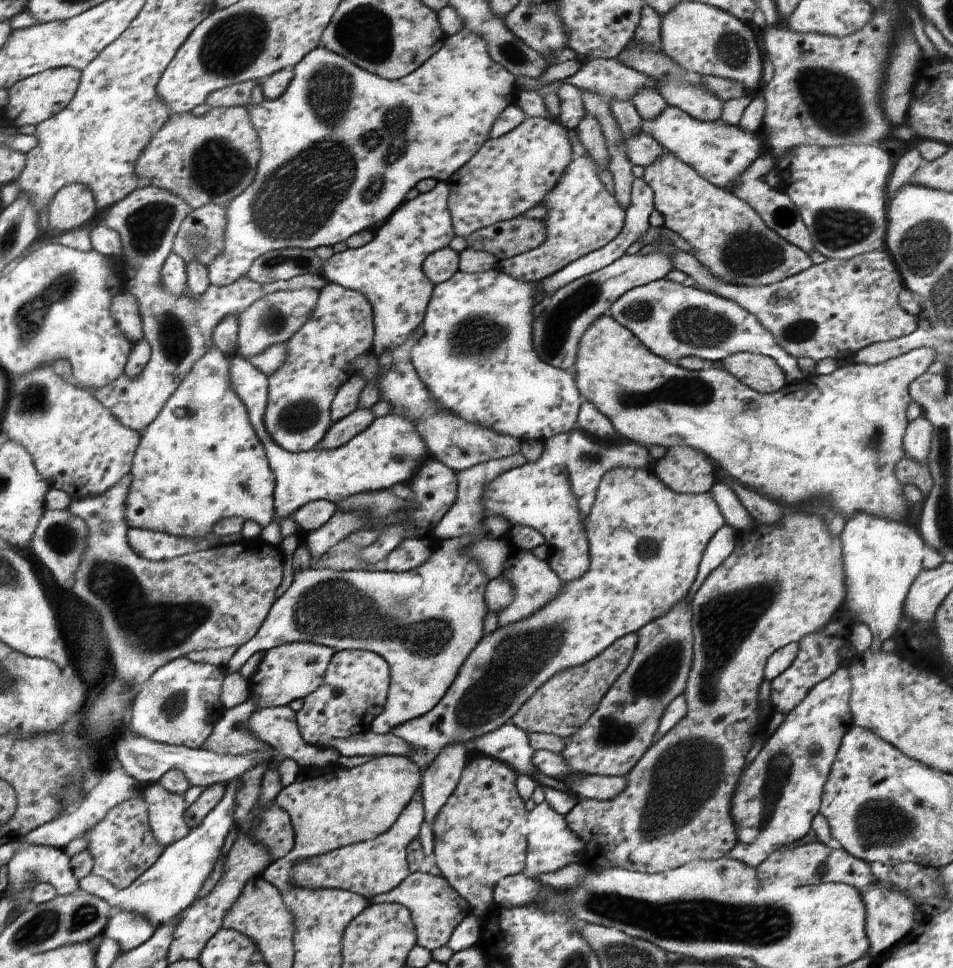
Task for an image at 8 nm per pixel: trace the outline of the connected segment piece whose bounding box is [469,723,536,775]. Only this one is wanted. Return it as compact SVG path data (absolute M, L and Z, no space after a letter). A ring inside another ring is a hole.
M506 723L491 733L473 739L469 744L493 759L506 763L517 774L536 771L531 763L533 748L530 746L528 735L521 728Z

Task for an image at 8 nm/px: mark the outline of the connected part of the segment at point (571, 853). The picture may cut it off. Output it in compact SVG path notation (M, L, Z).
M546 801L534 806L529 812L527 822L527 848L523 872L529 879L536 879L539 874L556 872L570 863L579 861L579 852L584 843L566 824L566 819L558 814Z

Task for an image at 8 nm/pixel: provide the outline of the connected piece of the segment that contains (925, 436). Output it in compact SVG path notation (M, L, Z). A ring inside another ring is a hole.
M923 415L909 422L903 438L905 456L921 465L927 465L932 433L932 423Z

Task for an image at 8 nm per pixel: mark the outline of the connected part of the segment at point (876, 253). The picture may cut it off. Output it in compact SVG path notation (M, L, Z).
M650 227L643 238L638 240L642 246L656 241L659 242L658 250L664 249L667 253L672 253L675 256L673 260L675 268L685 272L696 286L734 301L751 312L759 323L773 334L777 344L797 360L804 357L815 363L822 359L844 360L846 356L852 356L868 345L891 341L918 329L919 318L900 306L899 294L904 287L903 279L886 248L862 253L848 260L826 259L780 282L764 286L748 286L730 284L724 282L724 279L718 279L695 256L671 246L665 237L660 236L656 227Z

